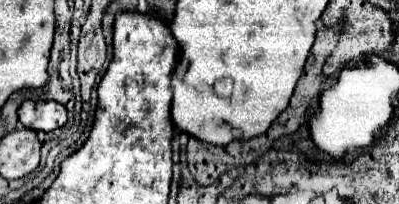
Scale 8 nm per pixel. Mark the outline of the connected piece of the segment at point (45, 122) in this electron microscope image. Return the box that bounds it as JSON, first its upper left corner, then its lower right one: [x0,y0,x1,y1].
[19,101,67,131]

